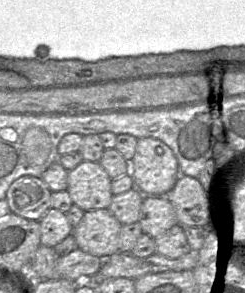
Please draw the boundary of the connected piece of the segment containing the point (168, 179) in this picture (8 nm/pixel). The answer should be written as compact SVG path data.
M152 137L138 138L130 174L144 196L168 196L181 175L170 147Z

